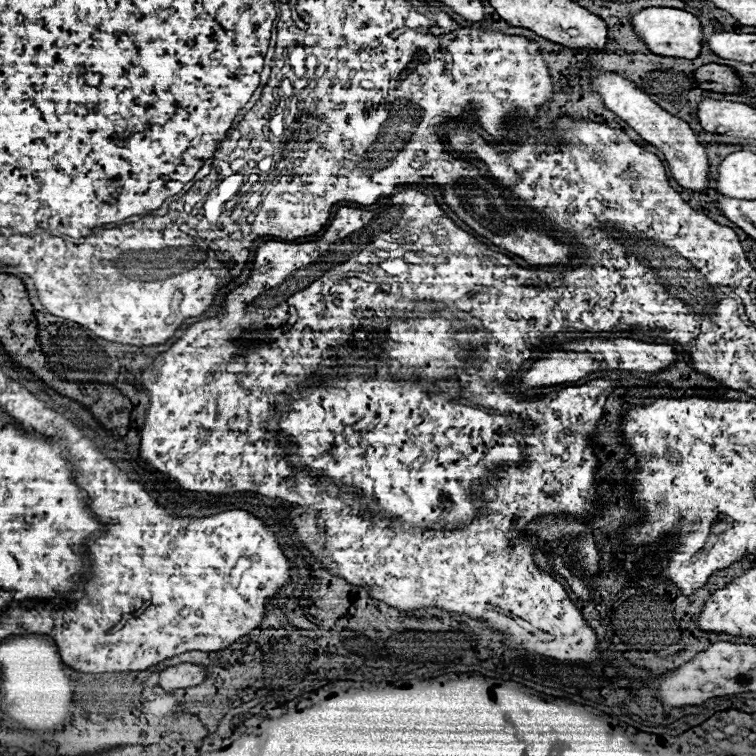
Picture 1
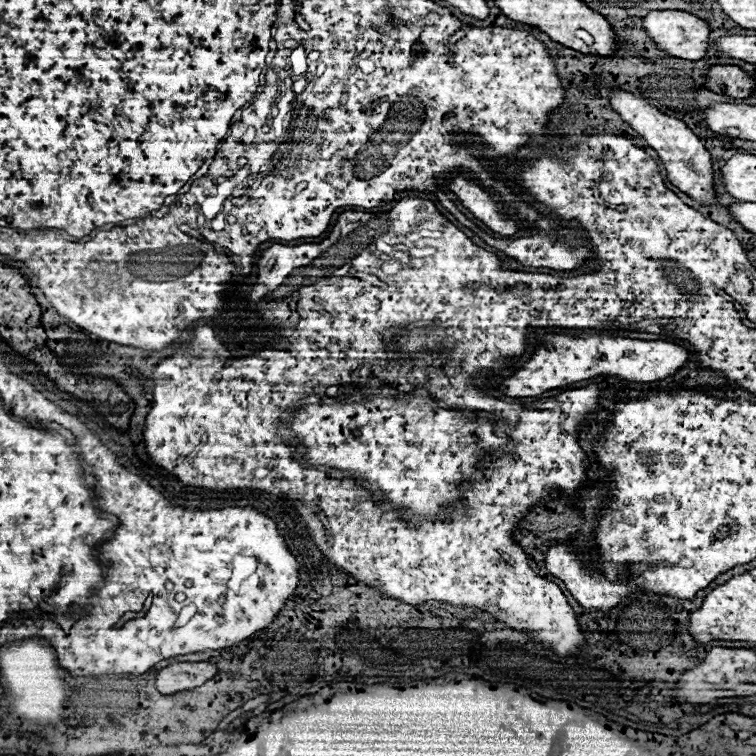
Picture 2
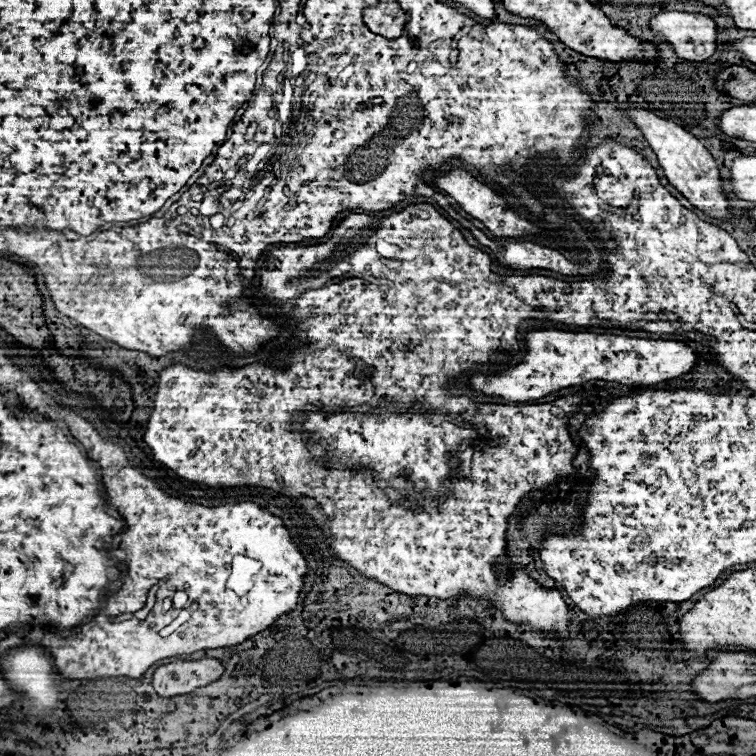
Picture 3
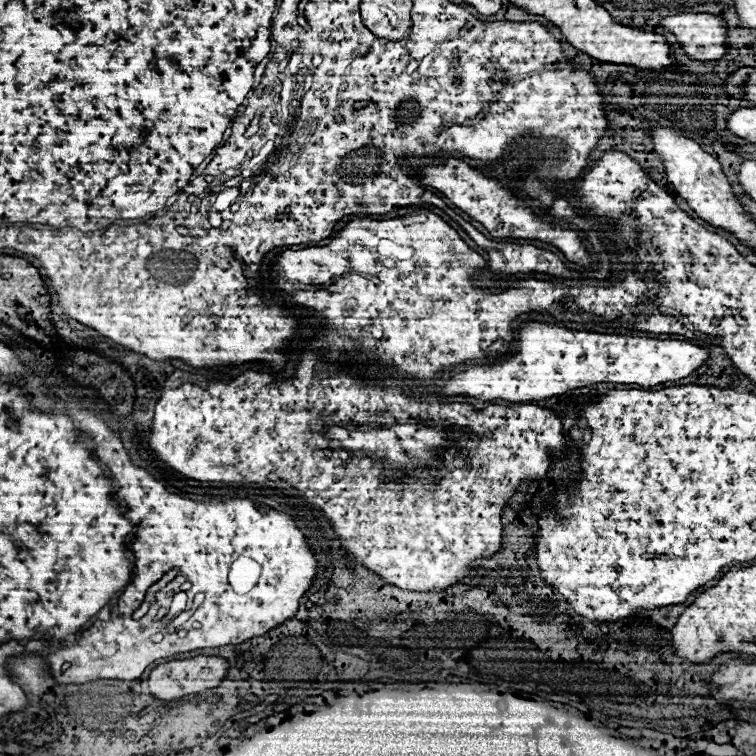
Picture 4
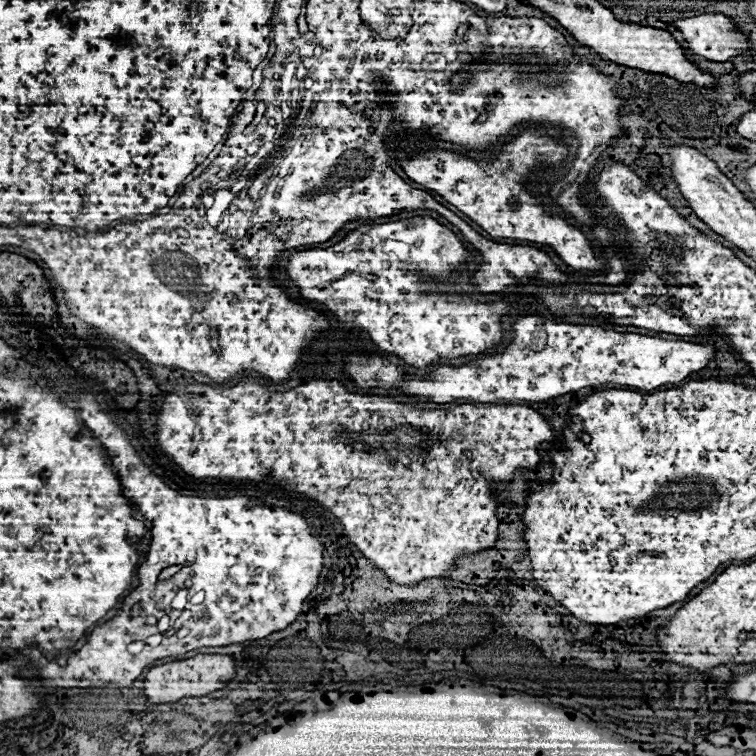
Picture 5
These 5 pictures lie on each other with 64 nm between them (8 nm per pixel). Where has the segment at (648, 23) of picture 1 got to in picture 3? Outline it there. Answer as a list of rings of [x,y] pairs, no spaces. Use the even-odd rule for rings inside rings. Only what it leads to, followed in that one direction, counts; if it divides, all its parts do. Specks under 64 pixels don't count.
[[[664,12],[654,16],[650,26],[666,38],[680,58],[690,62],[708,60],[718,48],[718,26],[706,14]]]

